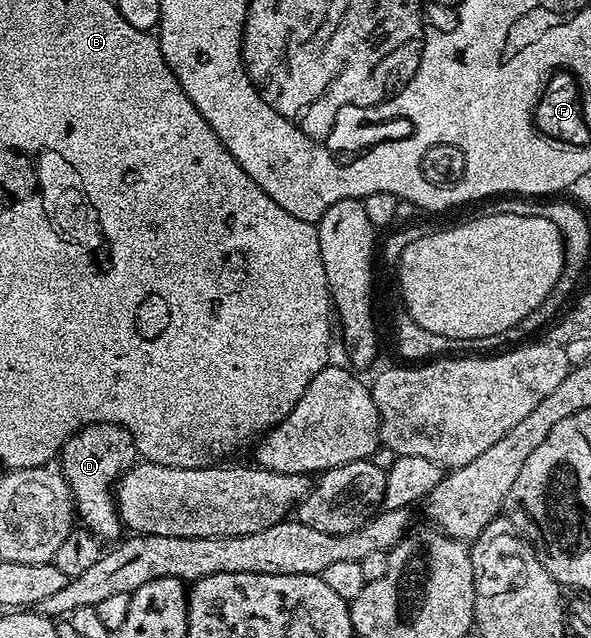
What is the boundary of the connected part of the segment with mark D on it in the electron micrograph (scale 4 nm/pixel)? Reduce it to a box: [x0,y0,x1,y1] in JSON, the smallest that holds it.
[59,423,138,543]

